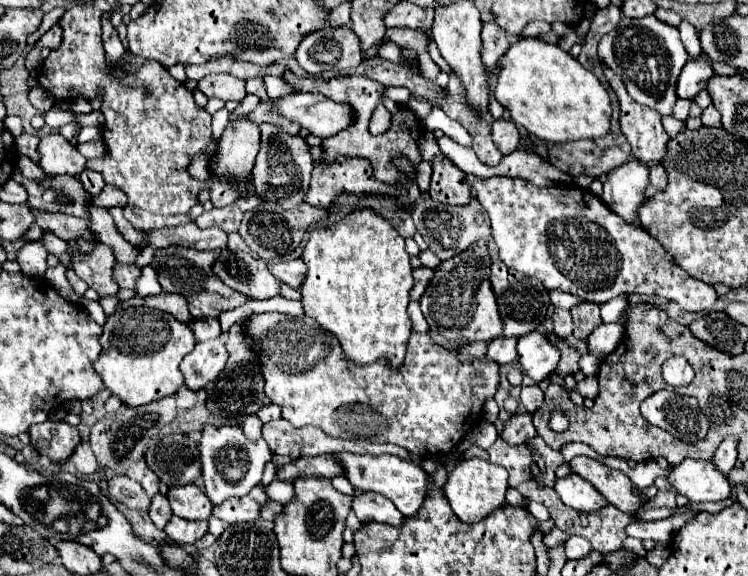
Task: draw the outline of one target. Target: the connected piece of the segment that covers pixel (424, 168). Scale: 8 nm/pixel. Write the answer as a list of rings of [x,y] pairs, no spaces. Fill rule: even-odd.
[[[422,161],[422,163],[418,165],[418,173],[416,173],[416,183],[418,183],[418,187],[420,187],[422,193],[428,191],[430,175],[432,175],[432,167],[430,167],[426,161]]]

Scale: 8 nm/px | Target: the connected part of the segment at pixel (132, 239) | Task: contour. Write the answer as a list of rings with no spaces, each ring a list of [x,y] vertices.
[[[112,207],[110,209],[110,213],[112,213],[112,217],[114,217],[114,223],[116,223],[116,227],[118,227],[118,231],[122,233],[122,237],[128,241],[128,243],[132,243],[134,247],[140,247],[142,245],[142,231],[136,231],[126,219],[124,219],[124,215],[122,215],[122,209],[118,209],[118,207]]]

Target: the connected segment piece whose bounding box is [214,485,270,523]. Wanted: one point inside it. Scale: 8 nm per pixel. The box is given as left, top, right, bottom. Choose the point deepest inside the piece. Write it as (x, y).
(247, 508)

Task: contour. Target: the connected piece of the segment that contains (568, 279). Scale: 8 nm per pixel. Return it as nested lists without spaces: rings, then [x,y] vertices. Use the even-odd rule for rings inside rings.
[[[466,175],[468,185],[472,187],[472,197],[484,207],[492,223],[492,239],[500,249],[500,259],[506,267],[516,269],[528,277],[536,277],[546,285],[548,291],[560,289],[568,293],[578,293],[588,301],[602,303],[616,295],[660,295],[680,303],[686,311],[710,311],[716,301],[716,291],[712,285],[702,283],[674,265],[674,259],[648,235],[644,229],[624,225],[618,215],[610,213],[600,197],[588,189],[574,187],[572,183],[558,183],[550,187],[538,187],[522,177],[490,177],[486,181]]]

